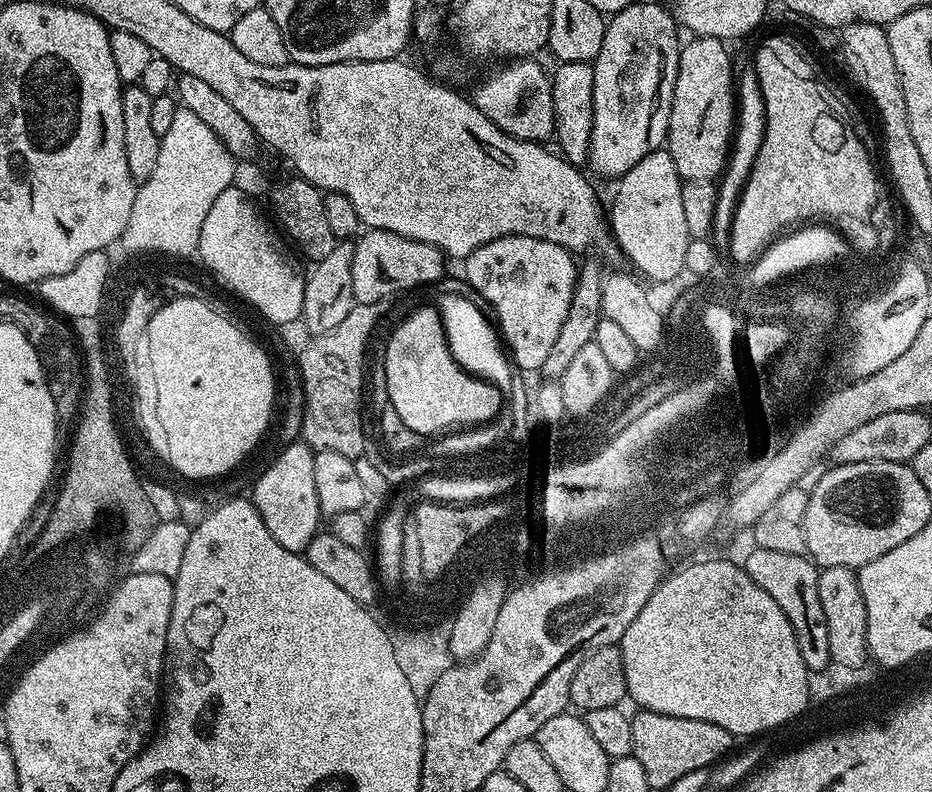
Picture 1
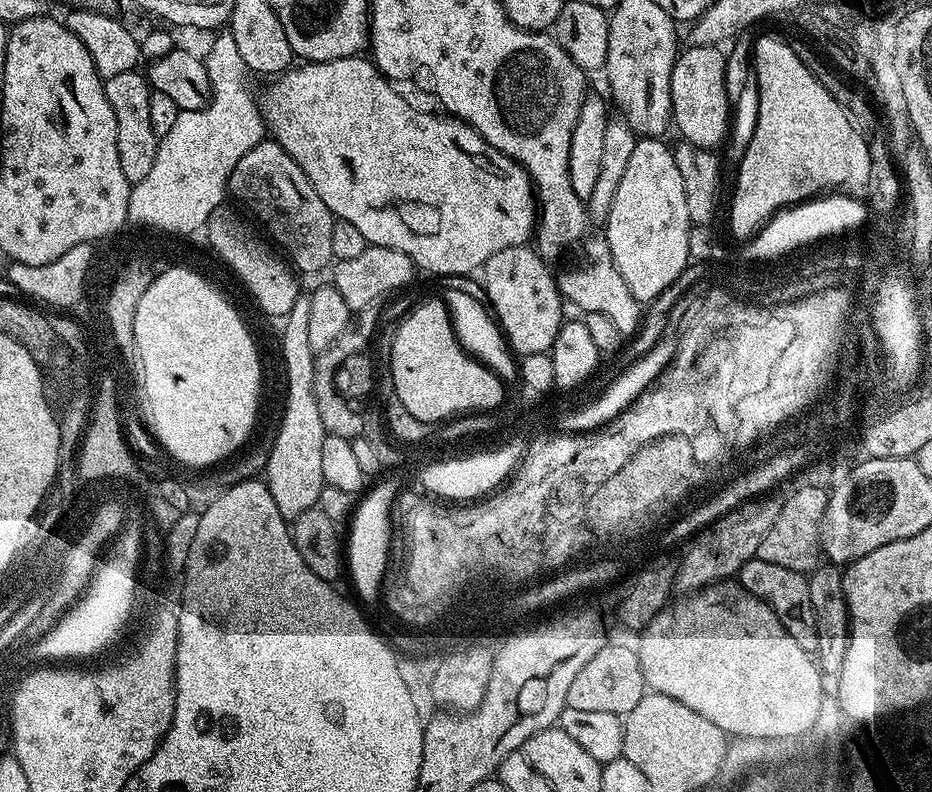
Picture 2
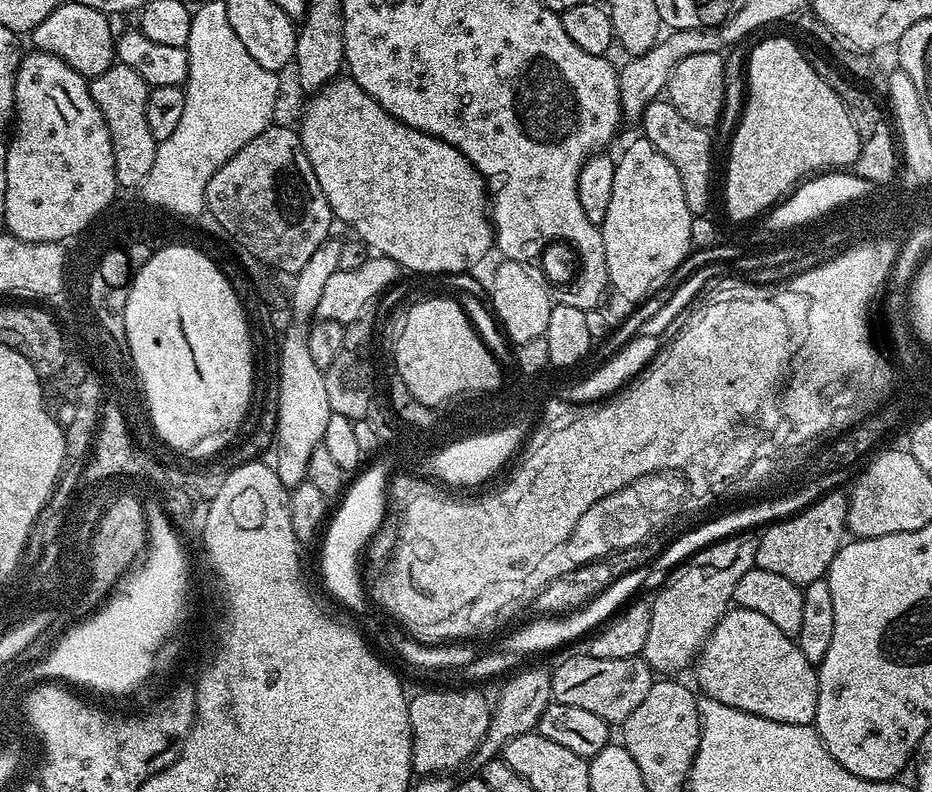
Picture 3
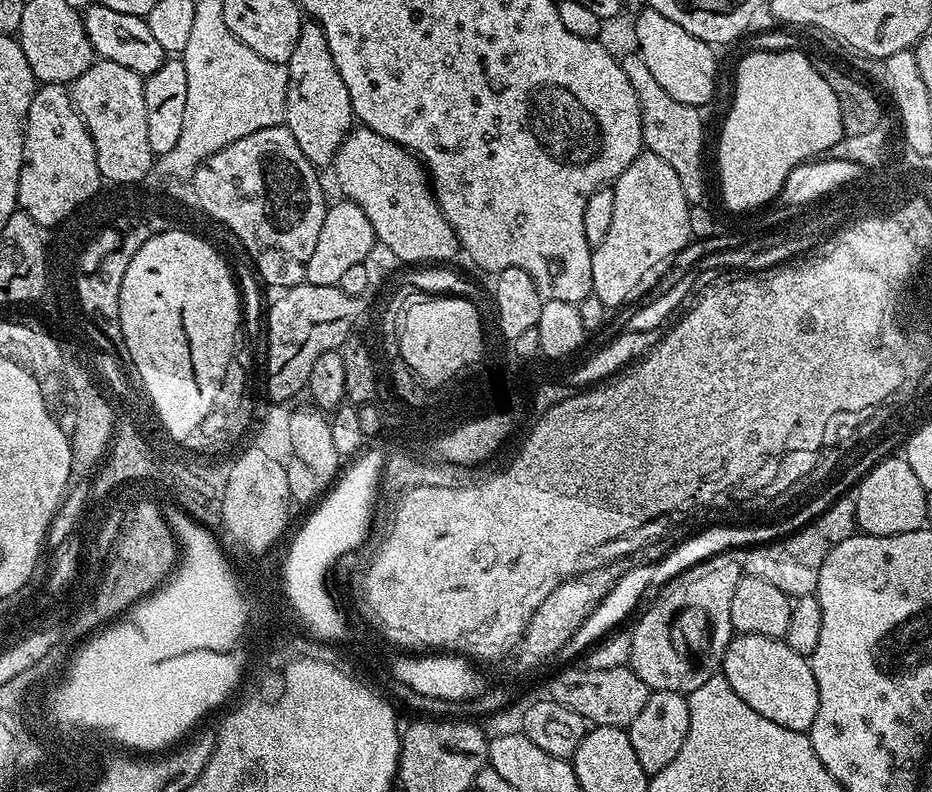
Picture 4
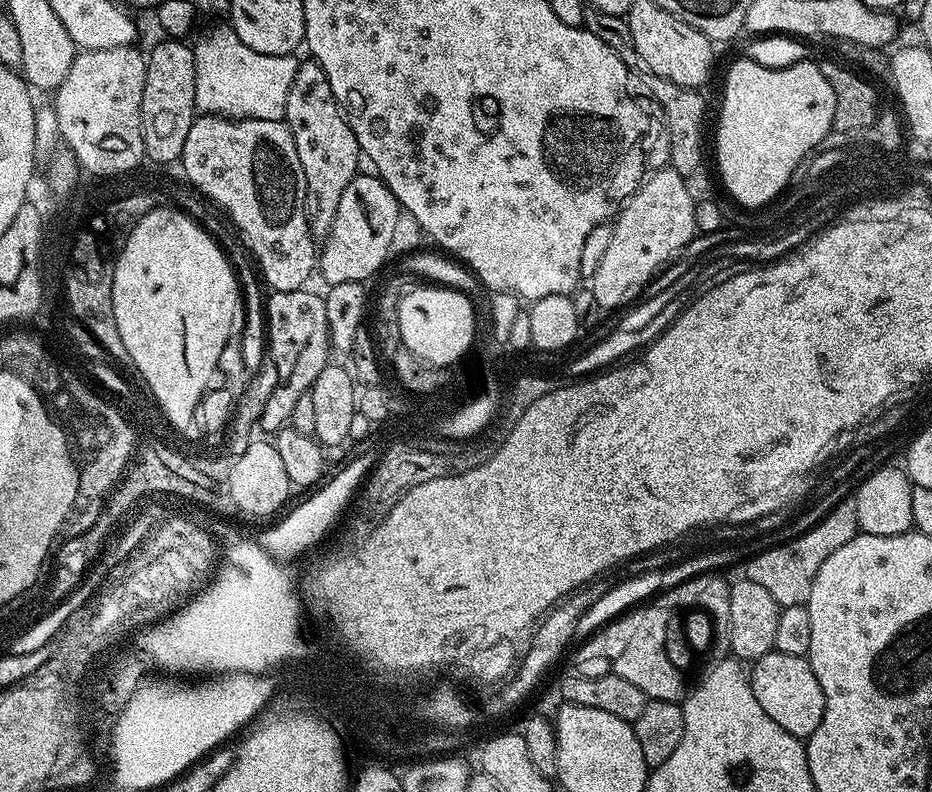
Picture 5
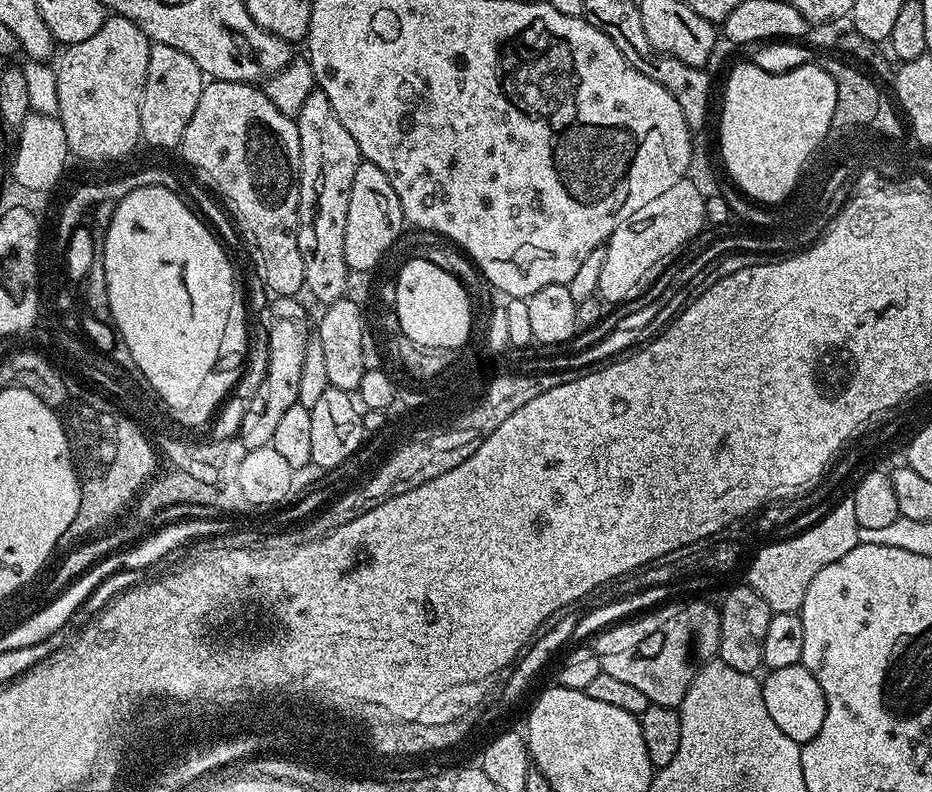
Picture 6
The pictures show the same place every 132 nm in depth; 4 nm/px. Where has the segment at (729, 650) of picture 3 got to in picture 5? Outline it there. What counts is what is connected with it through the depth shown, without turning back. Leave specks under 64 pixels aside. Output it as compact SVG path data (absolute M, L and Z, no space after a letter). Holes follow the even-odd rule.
M775 650L767 652L751 665L750 679L754 698L758 698L762 710L766 710L782 730L801 738L812 736L814 730L818 730L818 722L822 722L824 713L824 695L807 658Z

